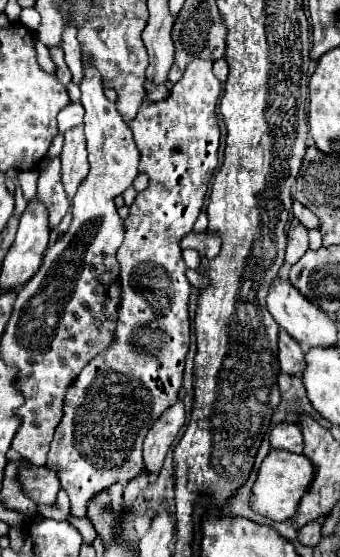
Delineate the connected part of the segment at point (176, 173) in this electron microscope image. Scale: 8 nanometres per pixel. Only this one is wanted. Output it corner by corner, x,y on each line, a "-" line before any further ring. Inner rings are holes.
194,59
184,77
172,87
168,99
150,103
144,101
136,119
128,123
140,151
138,173
150,177
146,191
138,193
130,215
124,221
126,237
116,257
122,267
122,301
118,307
116,341
108,351
92,359
76,381
68,387
64,399
64,417
56,435
50,443
48,467
58,469
62,489
72,501
72,515
86,517
88,501
116,481
130,481
142,471
142,443
152,423
178,401
182,389
184,359
190,343
190,317
188,317
188,295
190,283
184,275
186,265
182,259
180,239
192,231
204,197
208,191
208,179
218,165
218,143
220,127
216,119
216,103
222,91
222,83
212,73
212,63

